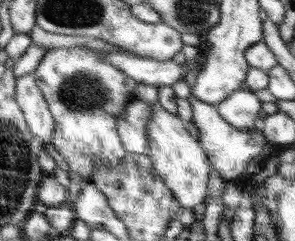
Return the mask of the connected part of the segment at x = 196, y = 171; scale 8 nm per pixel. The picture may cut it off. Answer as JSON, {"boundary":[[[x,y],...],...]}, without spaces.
{"boundary":[[[159,102],[150,105],[151,120],[148,125],[149,147],[146,154],[153,161],[153,168],[164,179],[166,186],[175,192],[175,199],[187,209],[201,205],[207,197],[207,181],[209,181],[209,162],[203,147],[185,131],[181,119],[165,110]]]}

